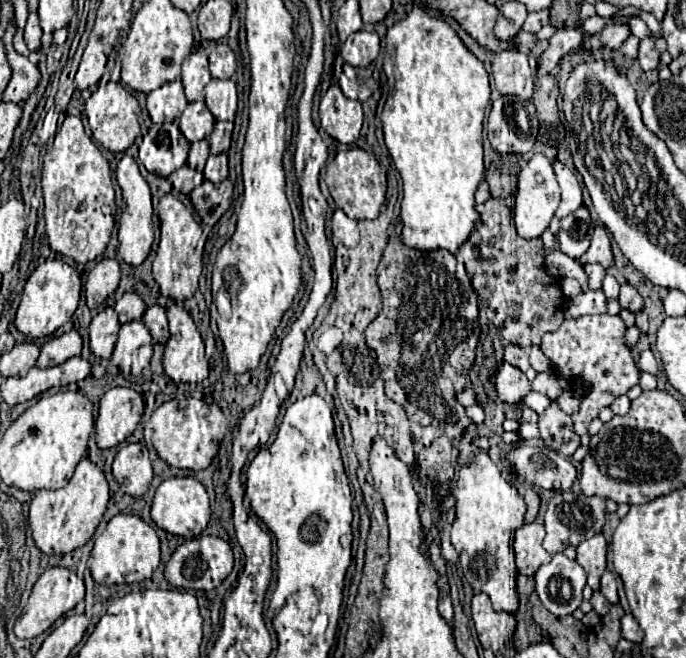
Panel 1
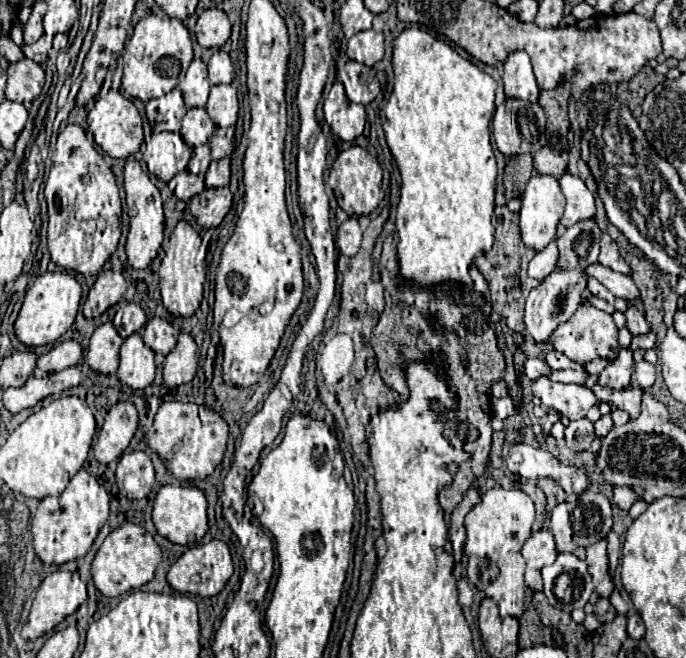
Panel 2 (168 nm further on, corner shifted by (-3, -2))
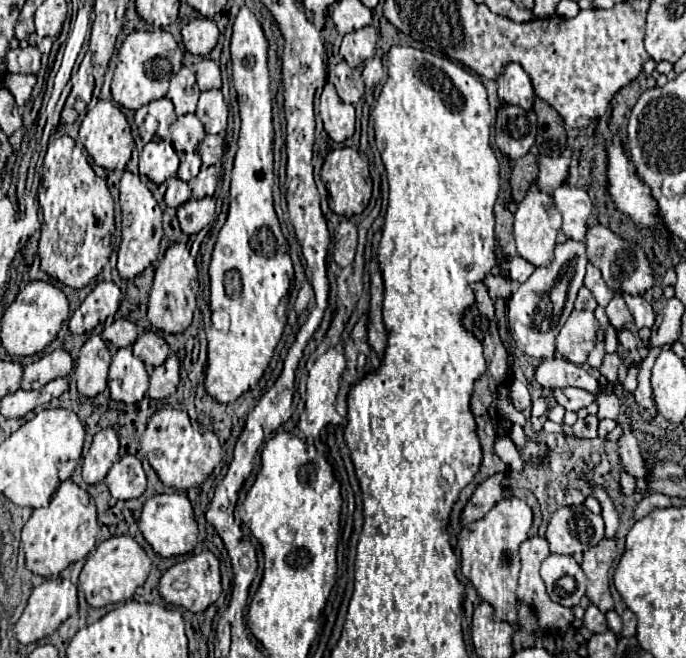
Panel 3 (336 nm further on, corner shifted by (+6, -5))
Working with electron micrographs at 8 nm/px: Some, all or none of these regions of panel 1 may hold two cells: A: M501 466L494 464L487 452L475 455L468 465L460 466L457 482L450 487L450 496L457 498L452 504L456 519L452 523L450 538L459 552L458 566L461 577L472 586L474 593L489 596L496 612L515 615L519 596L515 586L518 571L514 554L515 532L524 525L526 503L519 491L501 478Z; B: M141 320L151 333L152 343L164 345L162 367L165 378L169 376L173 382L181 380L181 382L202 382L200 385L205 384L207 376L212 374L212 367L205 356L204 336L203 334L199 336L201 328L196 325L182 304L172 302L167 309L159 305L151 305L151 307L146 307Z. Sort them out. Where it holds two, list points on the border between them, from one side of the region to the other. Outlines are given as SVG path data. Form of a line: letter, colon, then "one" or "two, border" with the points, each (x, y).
A: one
B: two, border (166, 309), (165, 314), (169, 337), (165, 344)

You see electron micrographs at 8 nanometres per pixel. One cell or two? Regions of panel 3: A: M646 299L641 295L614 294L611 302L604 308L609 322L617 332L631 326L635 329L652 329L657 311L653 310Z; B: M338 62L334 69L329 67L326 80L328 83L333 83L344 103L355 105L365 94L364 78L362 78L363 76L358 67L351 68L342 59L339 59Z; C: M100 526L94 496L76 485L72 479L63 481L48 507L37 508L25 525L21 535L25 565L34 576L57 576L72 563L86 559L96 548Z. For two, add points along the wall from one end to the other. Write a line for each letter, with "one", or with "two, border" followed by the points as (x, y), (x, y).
A: two, border (622, 294), (622, 298), (633, 318), (633, 325)
B: one
C: one

